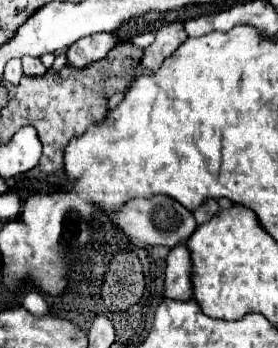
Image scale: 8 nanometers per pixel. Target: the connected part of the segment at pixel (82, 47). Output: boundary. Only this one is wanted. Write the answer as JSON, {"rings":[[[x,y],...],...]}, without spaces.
{"rings":[[[95,33],[95,35],[83,37],[67,49],[69,65],[85,67],[87,63],[99,61],[117,45],[117,41],[119,39],[115,33]]]}

